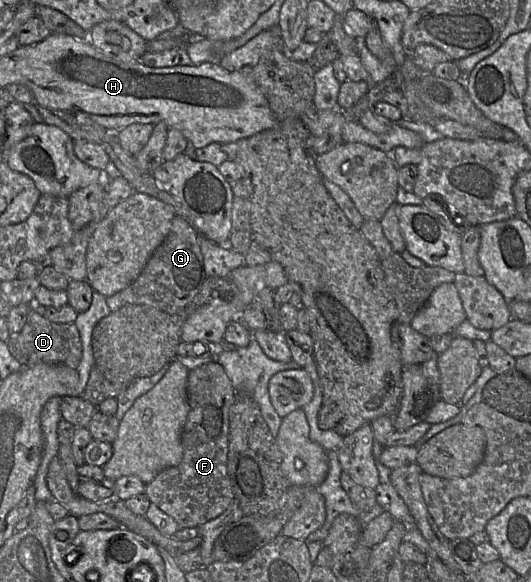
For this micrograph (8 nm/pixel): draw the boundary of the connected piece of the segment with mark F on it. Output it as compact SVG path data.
M208 362L191 371L188 375L187 394L189 413L182 430L181 443L183 458L179 465L162 470L145 486L145 494L150 502L172 517L180 529L196 528L220 516L234 499L227 473L229 443L229 412L236 400L236 391L222 365Z

